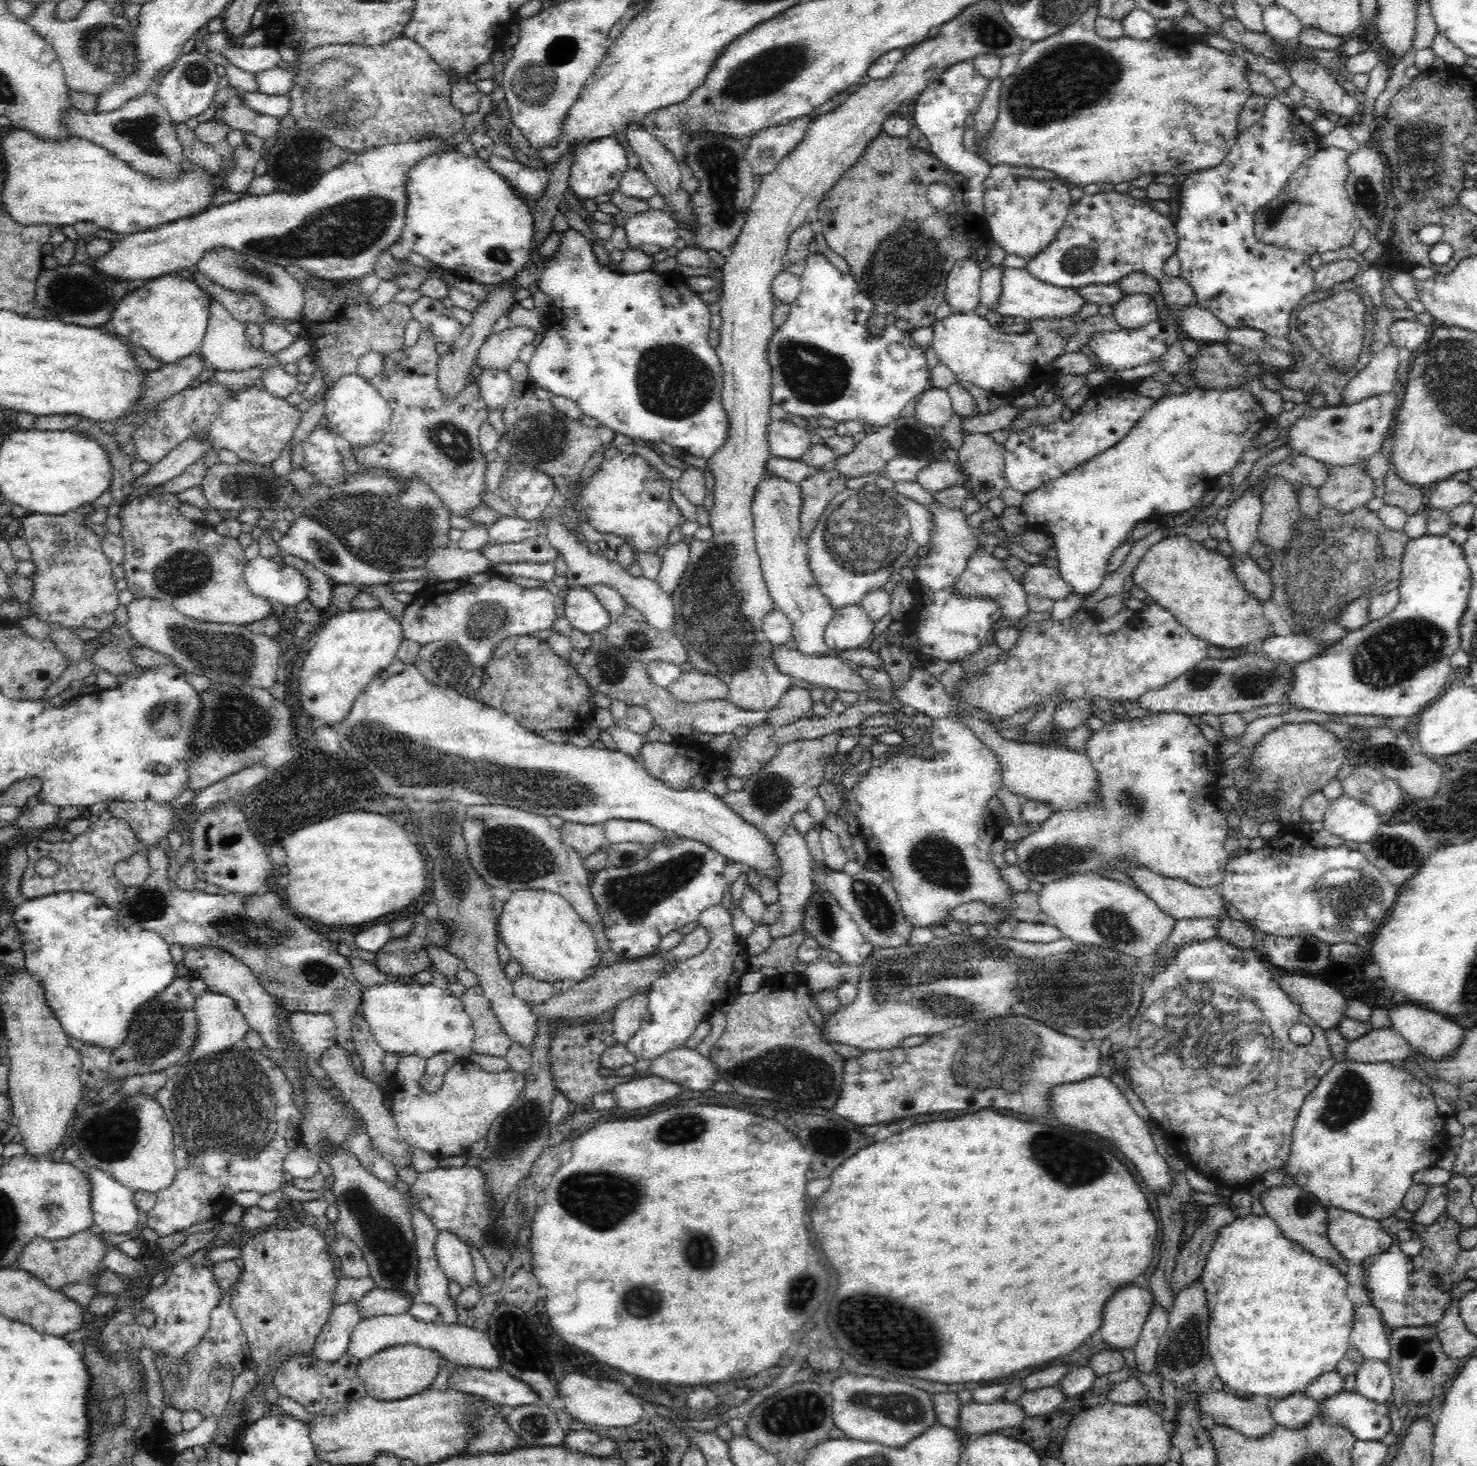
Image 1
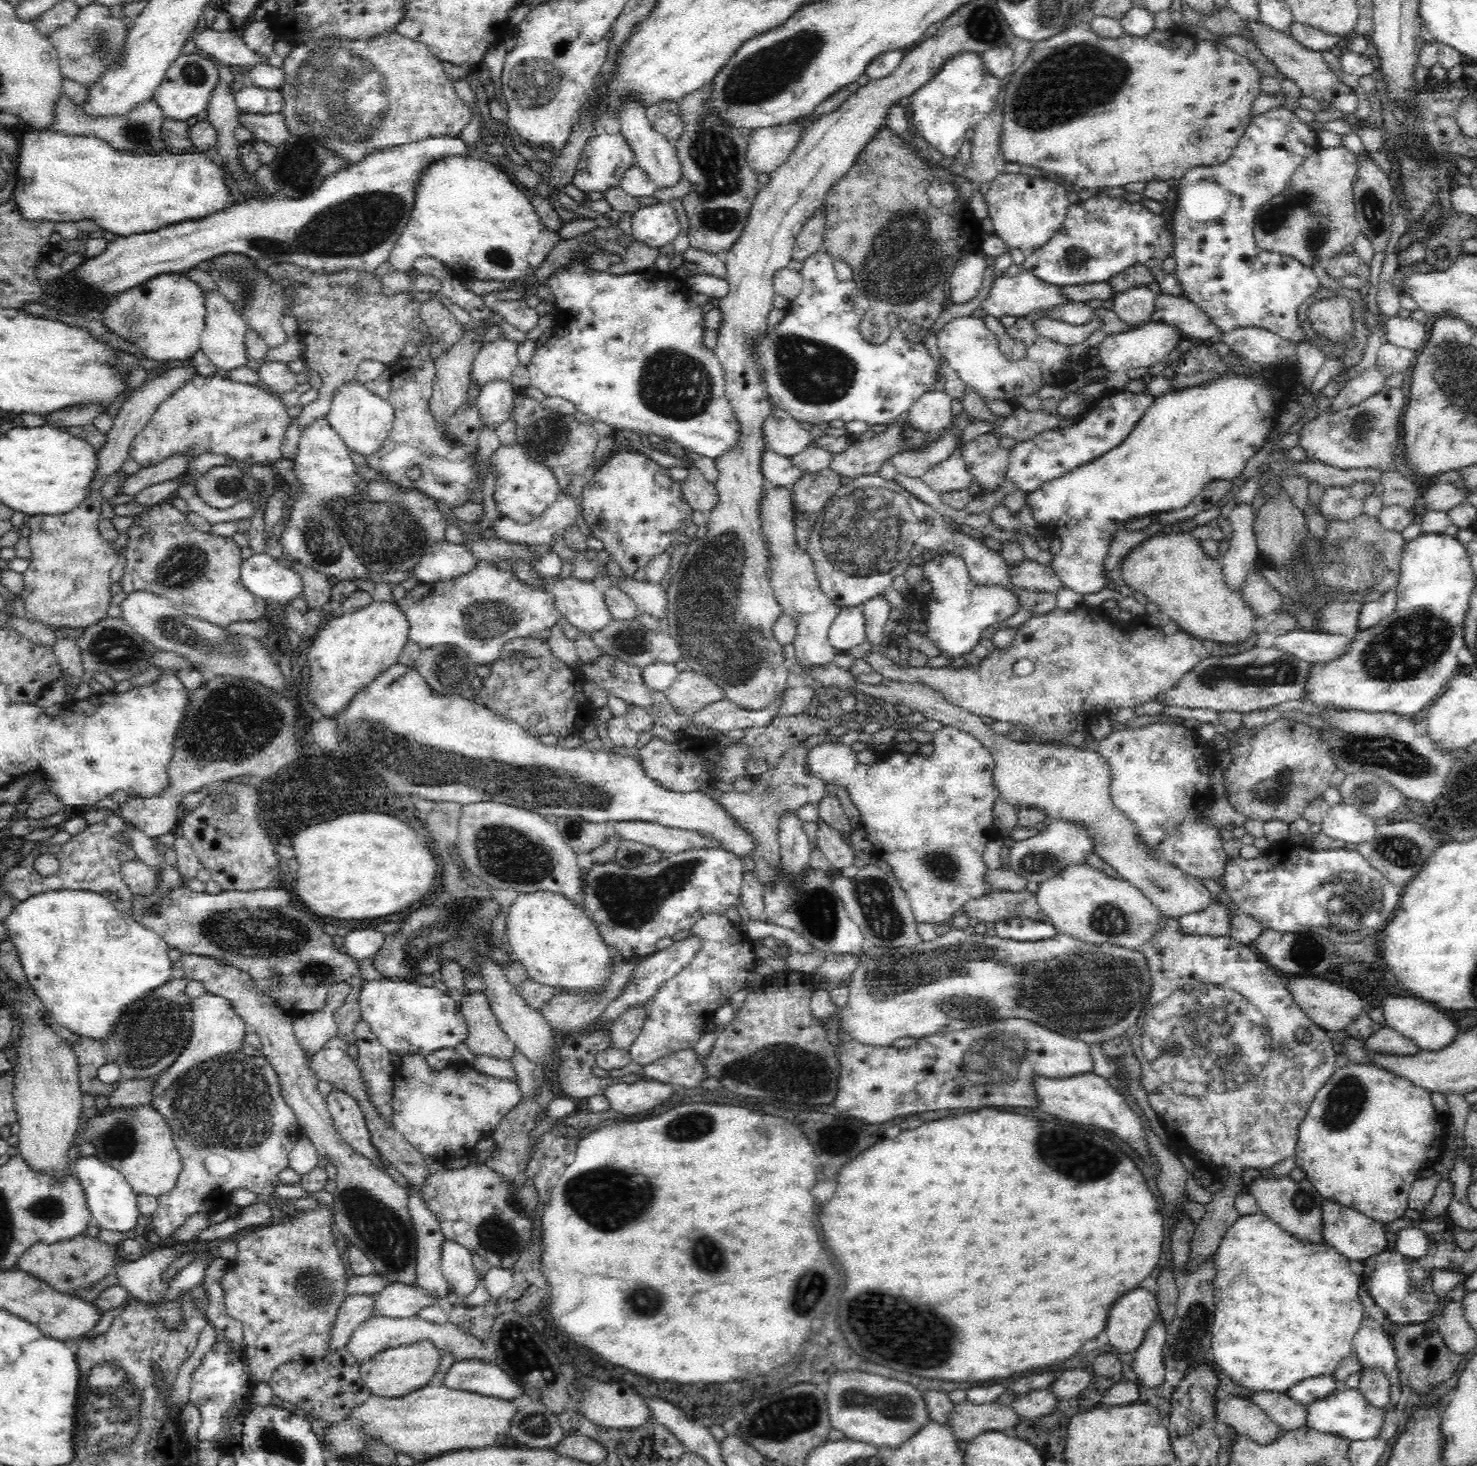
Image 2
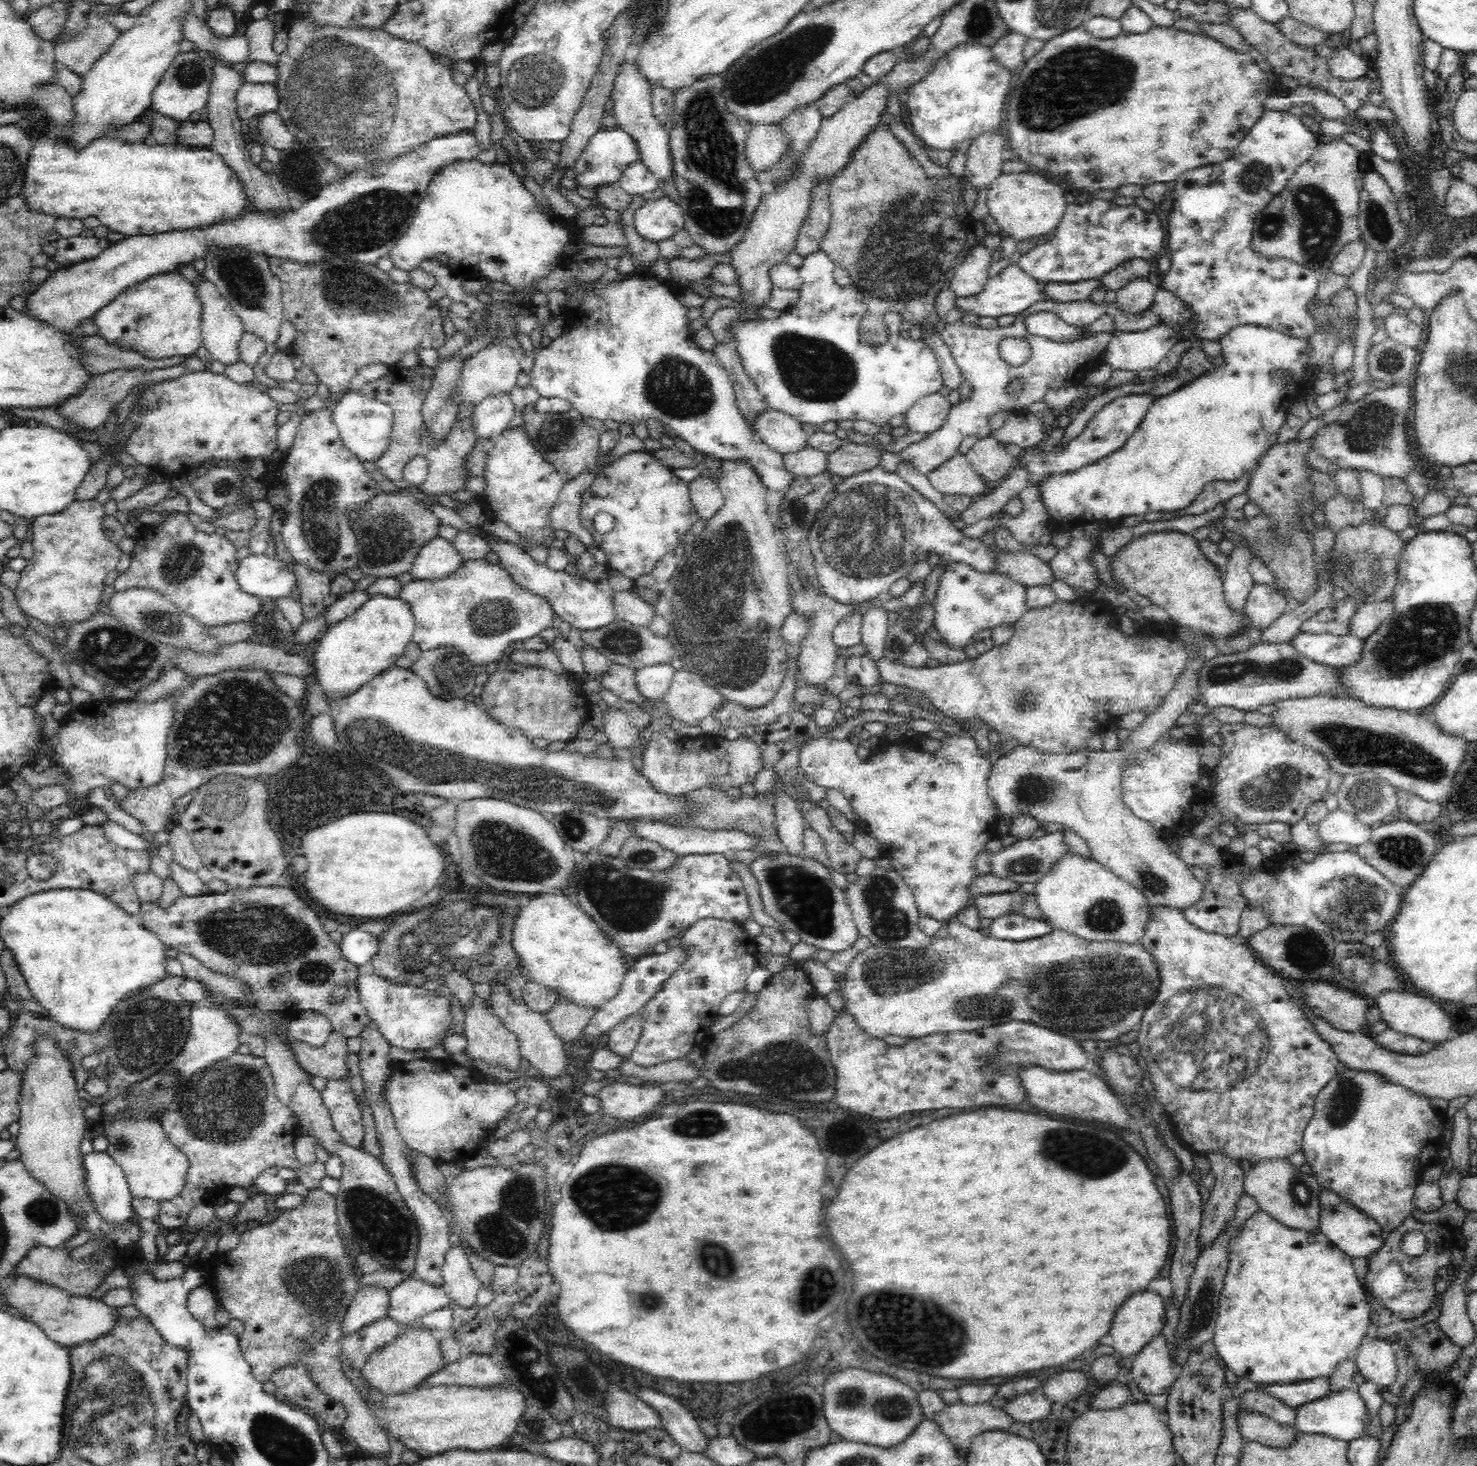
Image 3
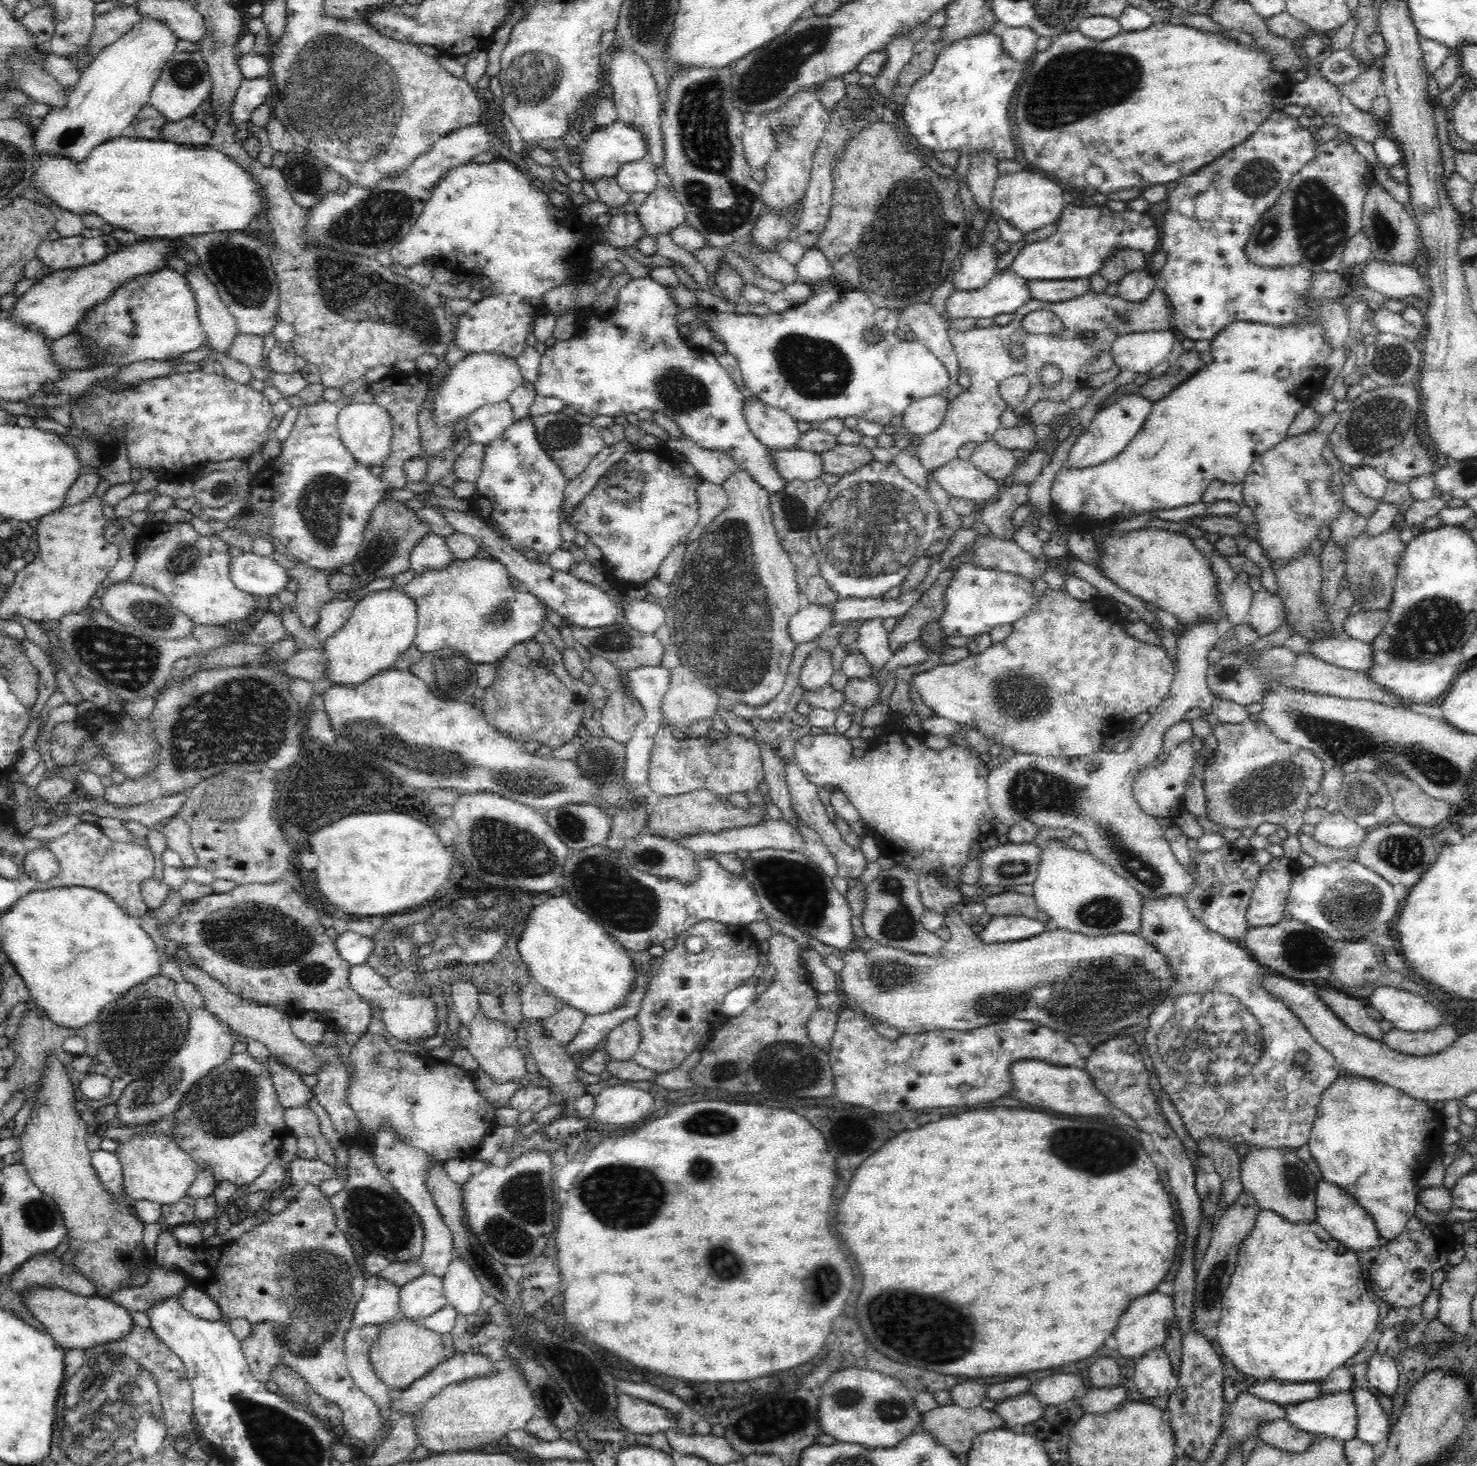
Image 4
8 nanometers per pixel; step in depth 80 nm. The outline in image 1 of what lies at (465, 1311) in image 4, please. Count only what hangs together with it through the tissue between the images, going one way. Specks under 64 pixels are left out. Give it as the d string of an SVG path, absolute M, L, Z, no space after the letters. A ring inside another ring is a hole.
M439 1231L435 1247L440 1268L448 1280L456 1282L462 1290L475 1284L472 1257L466 1243L448 1231Z

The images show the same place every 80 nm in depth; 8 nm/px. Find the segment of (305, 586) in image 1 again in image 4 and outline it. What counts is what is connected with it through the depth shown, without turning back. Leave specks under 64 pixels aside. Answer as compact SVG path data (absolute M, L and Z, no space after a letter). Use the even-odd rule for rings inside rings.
M242 551L228 562L228 575L236 588L256 597L281 592L288 582L287 571L274 558L253 551Z

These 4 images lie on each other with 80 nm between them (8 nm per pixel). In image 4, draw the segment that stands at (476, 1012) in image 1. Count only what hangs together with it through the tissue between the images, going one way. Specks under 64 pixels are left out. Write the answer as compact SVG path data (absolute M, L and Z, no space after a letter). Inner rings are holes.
M478 1011L469 1024L469 1032L470 1038L466 1048L478 1061L479 1068L482 1068L494 1083L498 1085L517 1083L520 1084L518 1089L525 1089L528 1085L532 1085L524 1054L516 1043L516 1033L512 1029L508 1029L502 1023L502 1019L493 1020Z

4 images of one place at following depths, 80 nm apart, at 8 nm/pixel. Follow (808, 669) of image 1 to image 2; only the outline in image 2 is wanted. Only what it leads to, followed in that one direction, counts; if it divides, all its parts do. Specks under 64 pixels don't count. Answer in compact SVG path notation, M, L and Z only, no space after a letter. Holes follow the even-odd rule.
M833 662L825 667L814 667L805 671L827 689L828 686L854 688L855 692L870 694L894 706L902 705L908 711L921 712L928 720L938 720L974 736L992 753L992 785L996 787L998 797L1014 808L1038 809L1044 813L1046 820L1055 819L1052 816L1076 816L1076 820L1088 820L1088 824L1096 828L1100 844L1104 844L1104 848L1100 848L1096 855L1116 870L1120 879L1139 888L1160 916L1179 918L1184 914L1204 910L1212 903L1212 895L1201 880L1190 875L1180 876L1180 872L1172 872L1172 868L1160 868L1160 864L1152 864L1152 860L1144 860L1144 856L1140 856L1140 848L1136 848L1136 840L1132 840L1132 824L1128 824L1128 818L1123 811L1113 806L1109 796L1111 768L1107 760L1097 752L1074 746L1011 742L1005 736L996 735L989 725L980 720L981 717L946 703L946 699L938 691L922 683L910 684L883 679L877 685L864 684L854 681L848 669L836 667Z

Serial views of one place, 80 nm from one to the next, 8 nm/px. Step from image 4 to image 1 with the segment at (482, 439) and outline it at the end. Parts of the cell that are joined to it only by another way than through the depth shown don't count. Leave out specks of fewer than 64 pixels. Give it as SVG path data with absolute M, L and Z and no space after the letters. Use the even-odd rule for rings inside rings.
M486 369L480 374L479 391L483 396L484 405L489 411L498 411L503 414L503 408L511 395L513 380L507 371Z

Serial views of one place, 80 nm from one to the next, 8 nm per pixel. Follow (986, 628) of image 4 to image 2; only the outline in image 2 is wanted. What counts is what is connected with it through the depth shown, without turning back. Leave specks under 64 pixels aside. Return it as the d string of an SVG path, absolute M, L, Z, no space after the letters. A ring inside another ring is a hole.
M938 556L932 562L924 562L924 576L932 584L932 598L928 600L928 638L950 656L966 654L979 642L980 634L993 624L1004 622L1021 608L1016 588L1000 585L976 585L970 578L962 557Z

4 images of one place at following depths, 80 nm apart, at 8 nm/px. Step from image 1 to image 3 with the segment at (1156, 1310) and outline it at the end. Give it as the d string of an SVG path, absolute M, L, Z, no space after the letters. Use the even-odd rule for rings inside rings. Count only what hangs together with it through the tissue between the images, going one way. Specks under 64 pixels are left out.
M1163 1335L1153 1337L1132 1361L1132 1387L1138 1397L1162 1394L1175 1381L1172 1375L1172 1359Z

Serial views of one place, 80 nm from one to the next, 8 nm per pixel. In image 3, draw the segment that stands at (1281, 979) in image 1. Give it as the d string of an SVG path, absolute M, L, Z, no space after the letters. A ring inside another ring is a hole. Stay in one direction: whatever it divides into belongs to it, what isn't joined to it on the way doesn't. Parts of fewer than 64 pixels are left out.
M1328 980L1306 981L1302 995L1316 1016L1321 1016L1338 1030L1376 1036L1366 1018L1368 999L1354 989L1339 990Z

